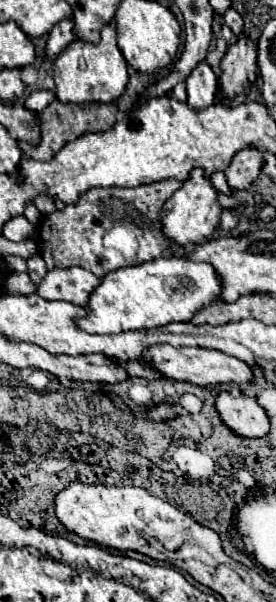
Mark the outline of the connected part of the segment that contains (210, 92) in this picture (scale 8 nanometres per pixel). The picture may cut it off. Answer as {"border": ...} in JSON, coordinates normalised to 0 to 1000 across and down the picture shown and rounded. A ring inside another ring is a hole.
{"border":[[[717,105],[674,128],[674,174],[703,184],[732,184],[783,168],[790,131],[754,105]]]}

